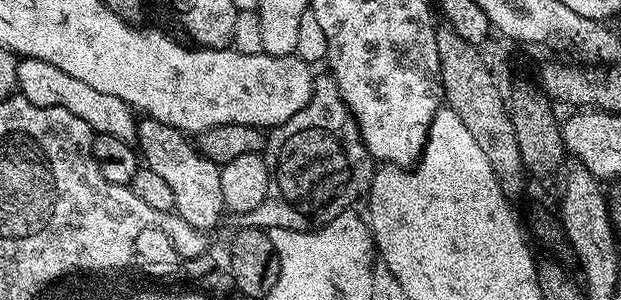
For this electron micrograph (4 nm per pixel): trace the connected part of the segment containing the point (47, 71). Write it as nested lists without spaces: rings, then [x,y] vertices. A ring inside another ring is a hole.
[[[21,59],[16,66],[16,82],[19,95],[27,98],[34,106],[63,106],[70,110],[70,114],[78,114],[82,122],[90,125],[93,133],[114,134],[114,138],[129,142],[136,140],[138,120],[132,117],[134,112],[128,103],[111,94],[102,94],[85,82],[78,82],[76,78],[70,78],[66,70],[58,70],[58,66],[50,62]]]

